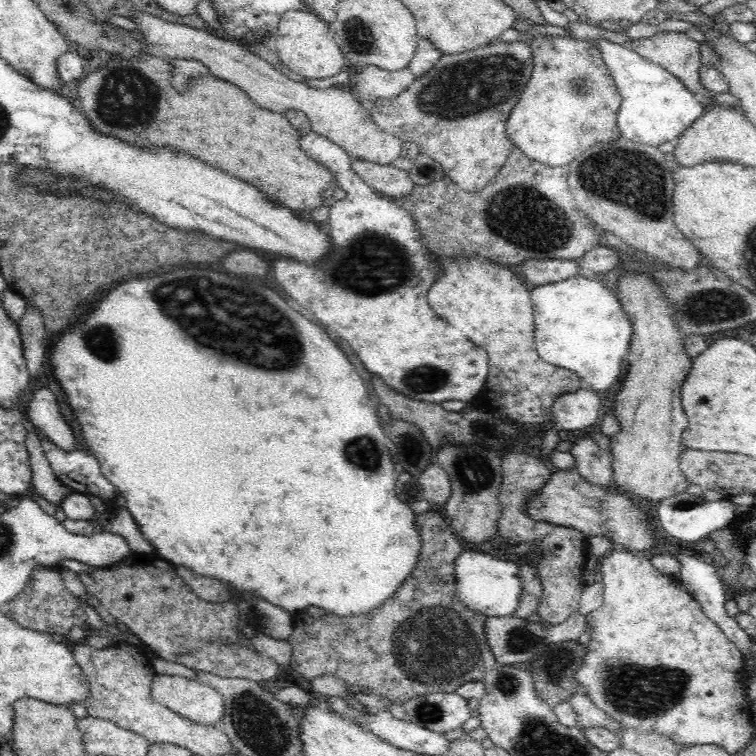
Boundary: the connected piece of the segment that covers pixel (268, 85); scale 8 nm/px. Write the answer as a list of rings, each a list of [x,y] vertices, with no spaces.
[[[135,11],[130,19],[137,23],[145,46],[152,46],[164,57],[197,60],[204,63],[210,75],[228,81],[239,87],[253,102],[272,112],[286,114],[290,110],[308,116],[316,133],[332,140],[351,157],[380,165],[389,165],[402,157],[403,143],[393,134],[384,132],[376,126],[369,109],[364,108],[350,92],[336,86],[320,90],[310,88],[305,83],[290,80],[266,60],[252,53],[244,44],[230,38],[215,36],[206,30],[187,27],[162,20],[156,15]]]

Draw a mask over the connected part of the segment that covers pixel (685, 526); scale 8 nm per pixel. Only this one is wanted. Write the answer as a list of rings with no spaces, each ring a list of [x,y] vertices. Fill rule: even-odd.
[[[684,491],[682,494],[661,500],[657,512],[660,524],[670,536],[677,538],[678,543],[689,543],[702,540],[711,532],[724,528],[735,518],[736,508],[737,506],[727,499],[708,502],[703,495],[694,496]]]

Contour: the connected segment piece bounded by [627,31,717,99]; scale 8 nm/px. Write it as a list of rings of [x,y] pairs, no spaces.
[[[660,32],[650,36],[630,40],[627,45],[648,62],[657,64],[671,72],[684,87],[692,93],[702,93],[713,99],[714,94],[706,91],[700,82],[701,46],[684,32]]]

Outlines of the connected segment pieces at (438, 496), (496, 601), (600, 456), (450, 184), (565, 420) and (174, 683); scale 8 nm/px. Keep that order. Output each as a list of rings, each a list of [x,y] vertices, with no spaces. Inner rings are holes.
[[[435,461],[418,477],[423,498],[431,504],[444,504],[451,495],[451,482],[447,472]]]
[[[464,550],[455,562],[456,595],[465,606],[487,617],[514,616],[523,592],[520,568],[515,563],[484,552]]]
[[[590,436],[578,438],[569,451],[574,455],[577,471],[588,482],[602,488],[614,485],[612,453],[602,450]]]
[[[515,147],[510,152],[510,157],[506,160],[506,164],[502,166],[502,170],[494,176],[494,179],[492,179],[490,183],[486,184],[486,186],[478,192],[466,192],[465,190],[462,190],[450,177],[446,175],[440,180],[431,182],[426,186],[414,185],[411,192],[406,195],[408,198],[404,200],[404,208],[406,208],[408,213],[414,218],[416,227],[418,227],[418,231],[420,231],[420,239],[422,239],[422,243],[424,243],[424,245],[431,250],[432,254],[435,254],[437,257],[458,256],[458,254],[463,254],[464,256],[483,256],[488,260],[498,262],[502,265],[520,264],[529,258],[579,260],[584,253],[587,253],[599,244],[599,238],[601,235],[600,230],[575,203],[574,197],[571,195],[571,190],[569,189],[568,176],[568,170],[564,170],[562,166],[552,167],[547,164],[537,162],[537,160],[532,160],[526,157],[524,152]]]
[[[583,387],[576,392],[566,392],[552,405],[553,422],[558,430],[588,428],[600,420],[600,396]]]
[[[157,675],[152,682],[153,700],[180,716],[204,726],[219,726],[225,701],[215,688],[178,675]]]

